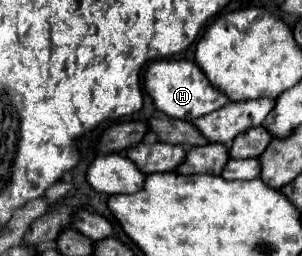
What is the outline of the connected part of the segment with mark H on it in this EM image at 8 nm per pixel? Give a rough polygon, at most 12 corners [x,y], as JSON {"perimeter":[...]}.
{"perimeter":[[155,60],[157,110],[197,120],[229,102],[191,60]]}

